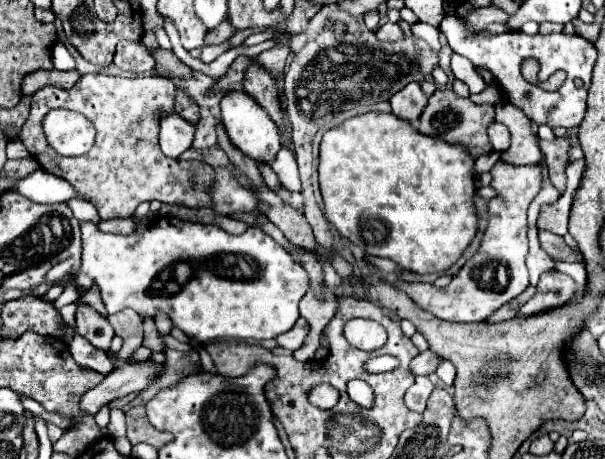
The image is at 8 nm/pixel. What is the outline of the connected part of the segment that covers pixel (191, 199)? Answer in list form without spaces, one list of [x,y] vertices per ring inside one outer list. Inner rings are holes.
[[[90,73],[82,75],[80,81],[72,89],[58,89],[58,87],[44,87],[32,97],[32,109],[30,117],[22,127],[20,141],[26,145],[26,149],[36,157],[42,169],[48,173],[54,173],[62,179],[66,179],[80,195],[84,195],[96,209],[100,219],[122,219],[122,217],[132,217],[136,207],[144,201],[162,201],[162,203],[172,203],[172,205],[184,205],[192,209],[202,209],[202,207],[212,207],[212,193],[208,187],[214,183],[214,169],[200,161],[193,161],[192,168],[186,167],[178,159],[168,159],[158,147],[158,137],[156,137],[156,109],[170,109],[174,101],[176,87],[170,79],[166,77],[140,77],[140,79],[124,79],[124,77],[110,77],[104,73]],[[52,107],[66,107],[72,111],[84,113],[96,127],[96,145],[80,157],[64,157],[58,155],[48,147],[44,141],[44,135],[40,131],[40,121],[42,117],[52,109]]]

